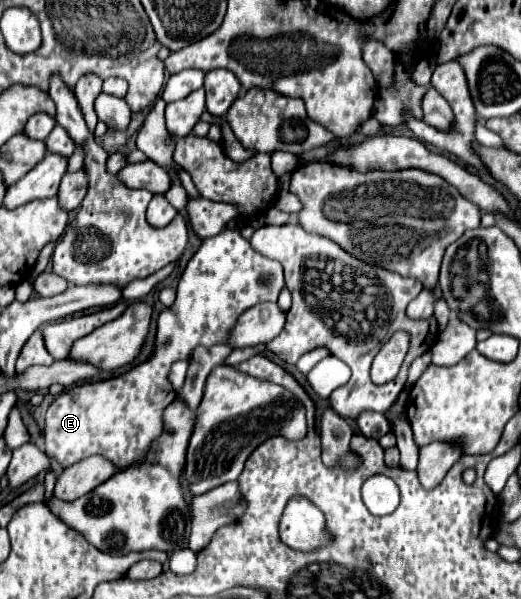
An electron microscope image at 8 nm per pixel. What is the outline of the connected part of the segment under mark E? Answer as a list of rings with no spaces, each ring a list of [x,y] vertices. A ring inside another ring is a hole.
[[[225,229],[217,233],[211,239],[205,239],[199,247],[199,251],[191,257],[187,263],[179,285],[177,285],[177,299],[175,303],[161,311],[157,319],[157,339],[155,339],[155,353],[149,361],[137,365],[129,373],[123,373],[119,377],[97,381],[97,383],[81,383],[73,389],[67,389],[59,397],[53,399],[53,403],[47,409],[45,417],[45,453],[49,459],[55,459],[61,467],[69,467],[81,459],[87,459],[91,455],[101,455],[115,463],[117,467],[129,467],[135,463],[141,463],[151,447],[151,443],[163,433],[163,409],[175,399],[175,391],[171,383],[167,381],[167,373],[173,361],[189,359],[191,349],[197,345],[217,345],[227,339],[229,329],[235,325],[237,317],[247,311],[249,307],[257,303],[277,303],[281,289],[285,287],[283,279],[283,267],[279,261],[263,257],[257,253],[247,239],[239,233],[239,229]]]

